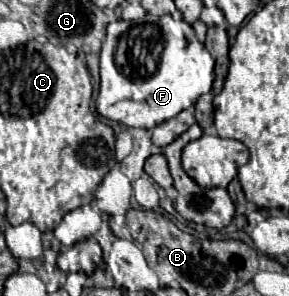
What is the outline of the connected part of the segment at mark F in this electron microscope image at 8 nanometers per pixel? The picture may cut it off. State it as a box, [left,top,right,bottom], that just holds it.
[95,16,215,130]

